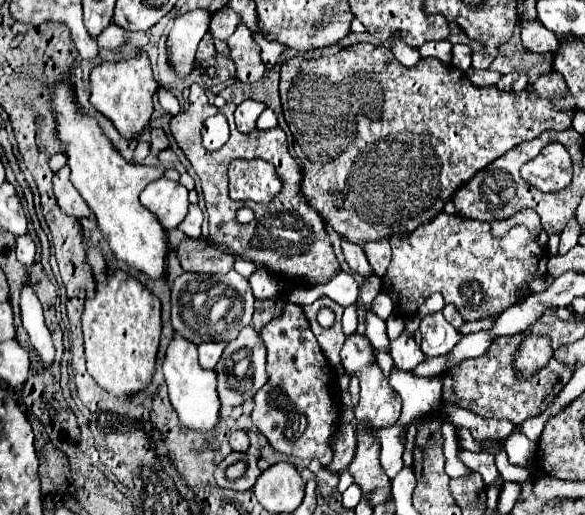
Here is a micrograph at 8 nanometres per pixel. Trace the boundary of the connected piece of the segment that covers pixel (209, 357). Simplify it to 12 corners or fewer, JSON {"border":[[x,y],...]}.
{"border":[[224,343],[198,345],[200,365],[214,369]]}

